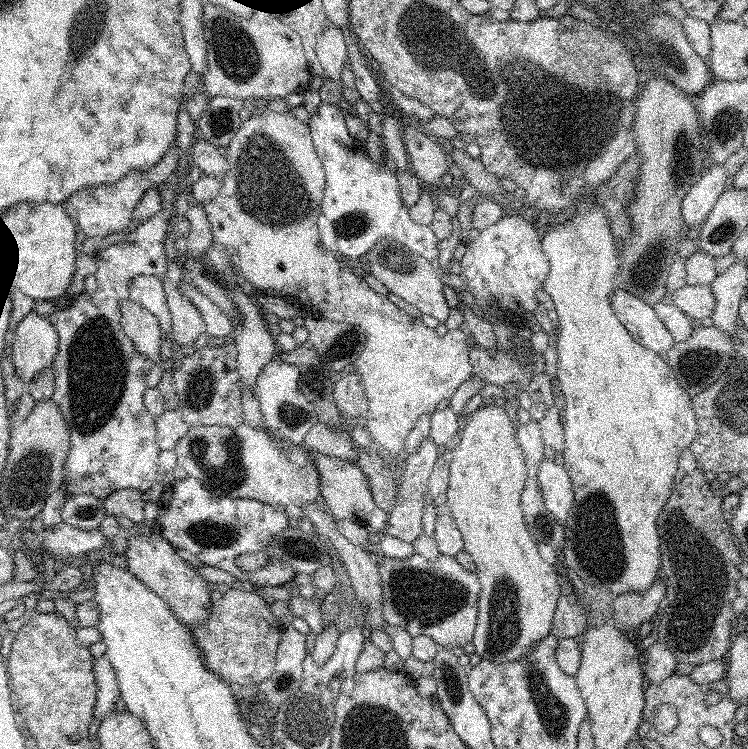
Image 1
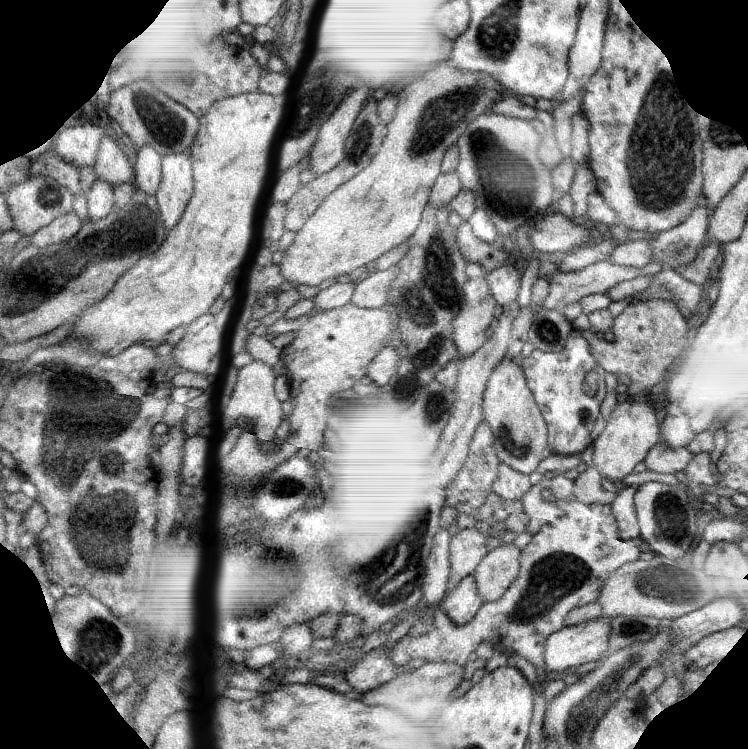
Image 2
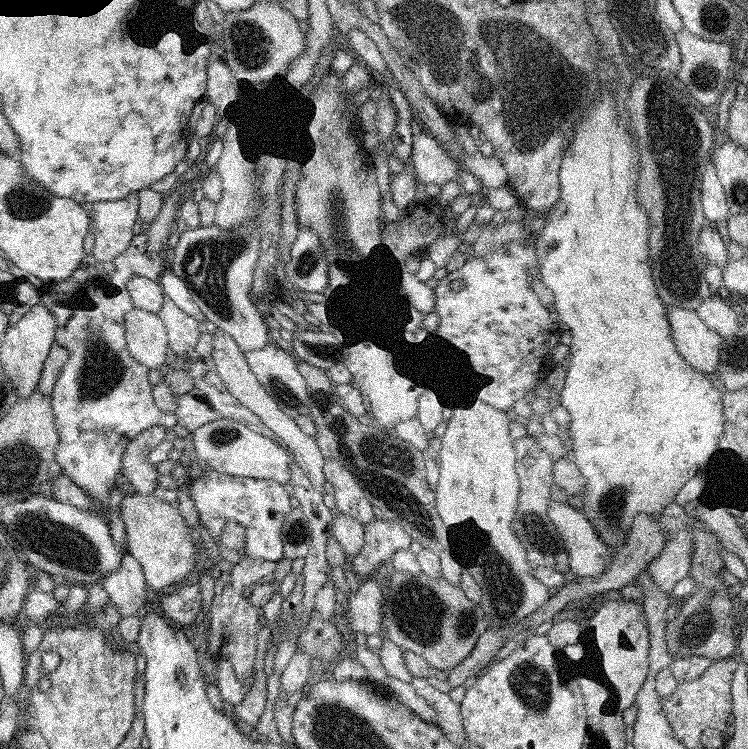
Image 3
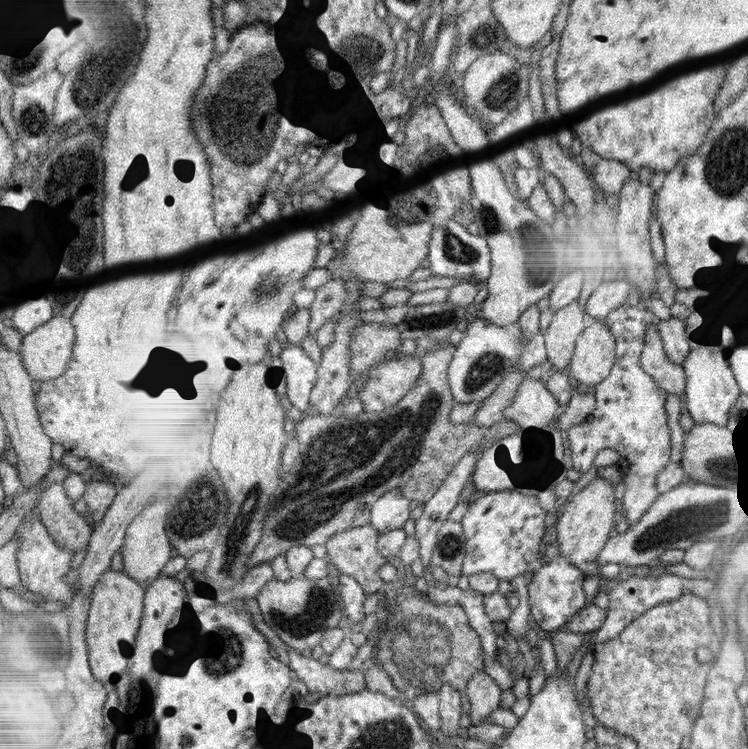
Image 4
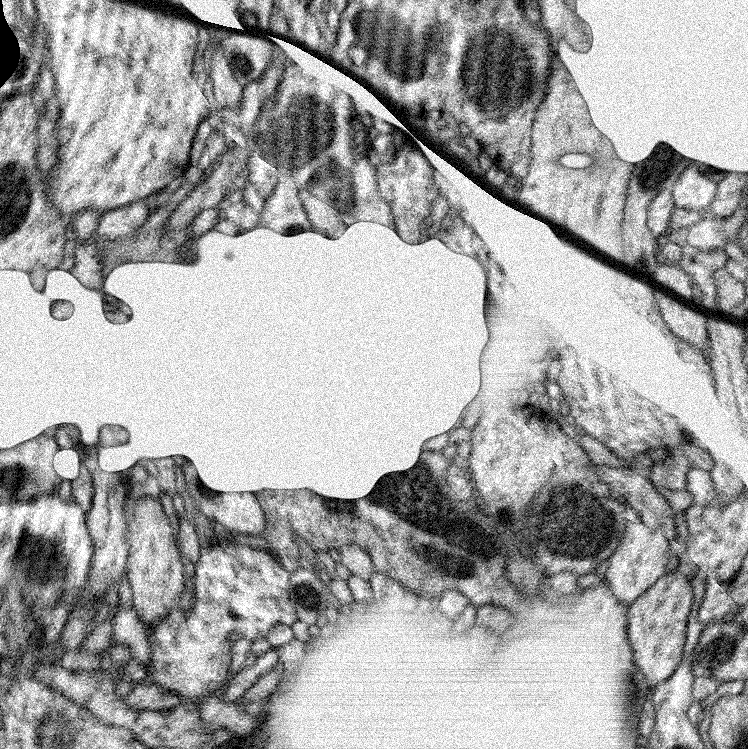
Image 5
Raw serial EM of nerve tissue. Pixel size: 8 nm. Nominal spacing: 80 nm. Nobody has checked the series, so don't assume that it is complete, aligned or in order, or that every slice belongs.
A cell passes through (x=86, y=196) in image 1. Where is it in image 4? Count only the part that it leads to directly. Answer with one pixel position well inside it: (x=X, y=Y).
(x=632, y=239)

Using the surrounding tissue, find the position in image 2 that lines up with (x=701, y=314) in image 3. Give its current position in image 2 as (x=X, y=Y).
(x=156, y=183)

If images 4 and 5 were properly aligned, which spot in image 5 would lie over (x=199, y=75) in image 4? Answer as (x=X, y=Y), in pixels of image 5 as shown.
(x=558, y=31)

